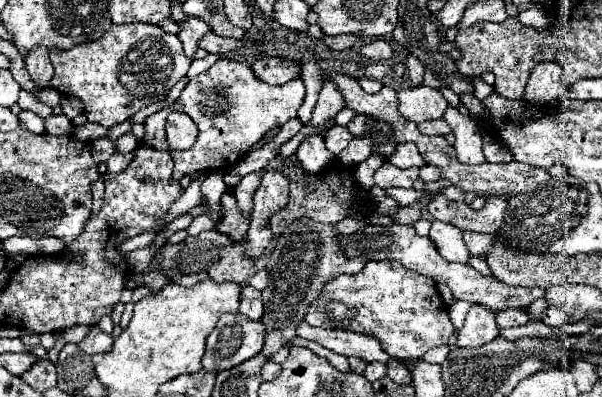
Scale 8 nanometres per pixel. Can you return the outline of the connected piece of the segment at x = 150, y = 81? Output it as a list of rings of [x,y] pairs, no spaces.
[[[144,23],[116,25],[94,43],[74,45],[66,51],[54,49],[50,61],[54,65],[52,87],[62,95],[78,97],[88,121],[104,127],[118,125],[142,107],[160,103],[190,67],[178,35]]]

